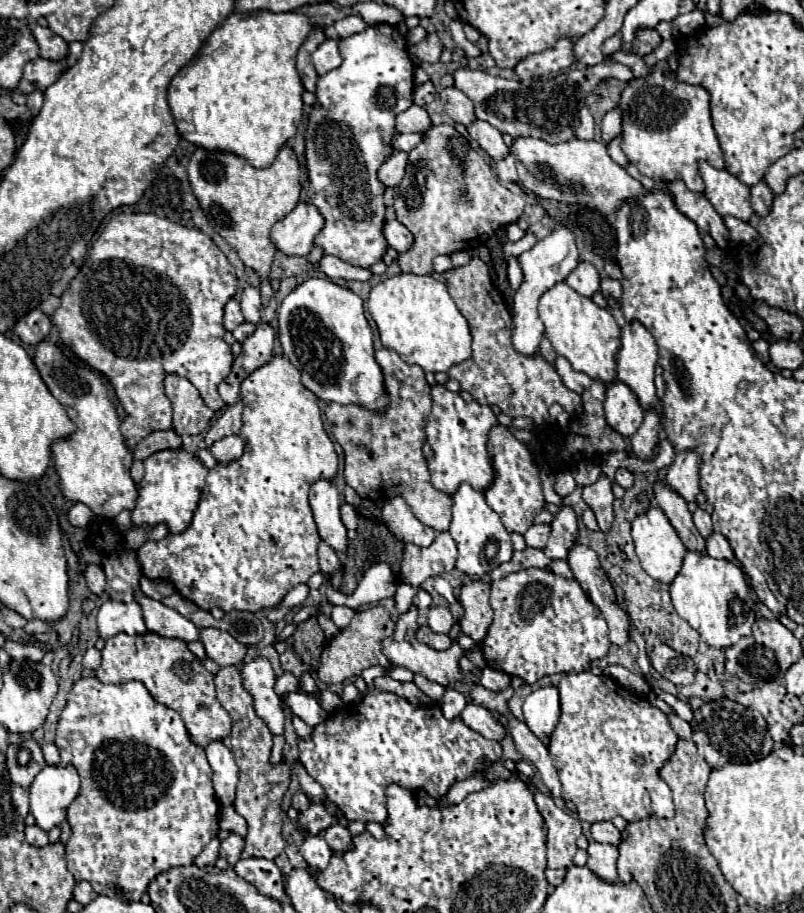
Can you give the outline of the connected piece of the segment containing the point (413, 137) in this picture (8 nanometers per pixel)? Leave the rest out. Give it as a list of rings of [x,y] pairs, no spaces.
[[[407,133],[407,135],[395,135],[393,141],[391,141],[391,147],[393,151],[405,151],[409,153],[411,149],[415,149],[419,143],[421,143],[421,137],[423,133]]]

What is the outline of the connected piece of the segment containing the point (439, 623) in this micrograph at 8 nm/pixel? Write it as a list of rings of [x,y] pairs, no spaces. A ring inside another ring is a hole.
[[[433,607],[429,611],[429,627],[435,631],[435,633],[443,633],[447,635],[455,625],[455,619],[451,615],[451,611],[447,607]]]

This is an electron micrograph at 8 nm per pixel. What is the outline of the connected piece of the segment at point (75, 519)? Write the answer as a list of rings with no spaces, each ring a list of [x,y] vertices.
[[[77,503],[77,505],[73,505],[73,507],[69,509],[69,523],[71,523],[73,527],[87,527],[87,523],[89,523],[93,517],[95,517],[93,511],[91,511],[87,505],[83,505],[83,503]]]

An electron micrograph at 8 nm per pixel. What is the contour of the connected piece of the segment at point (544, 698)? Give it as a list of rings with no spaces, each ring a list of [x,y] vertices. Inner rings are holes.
[[[543,687],[533,691],[523,703],[523,715],[533,735],[549,745],[551,733],[559,721],[559,693],[557,687]]]

